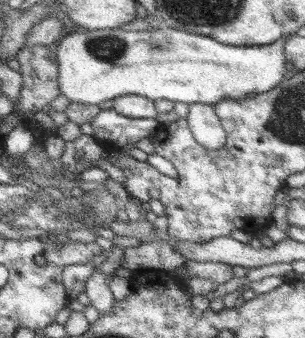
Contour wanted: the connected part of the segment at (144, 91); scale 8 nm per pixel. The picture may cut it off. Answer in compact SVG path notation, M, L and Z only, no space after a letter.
M162 26L159 28L151 28L151 31L125 31L125 29L104 29L104 30L85 30L81 32L70 32L65 34L60 40L59 46L57 46L57 58L55 58L58 64L58 83L59 92L61 95L65 95L65 99L69 103L77 103L82 105L100 105L104 102L115 100L117 97L122 96L137 96L145 97L153 102L158 100L166 100L174 103L185 103L188 106L194 104L202 104L207 106L215 106L222 100L234 100L240 101L243 99L257 96L282 83L285 78L284 75L287 73L286 63L287 59L284 54L284 41L285 39L279 39L275 43L269 45L255 45L255 46L234 46L225 45L219 43L219 41L211 39L211 37L202 36L196 33L189 33L182 29L175 29L173 27Z

